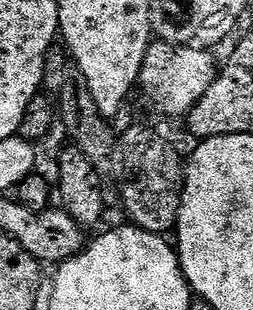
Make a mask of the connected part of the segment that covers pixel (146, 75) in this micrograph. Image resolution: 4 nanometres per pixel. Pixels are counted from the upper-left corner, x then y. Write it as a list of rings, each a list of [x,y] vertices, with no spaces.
[[[153,42],[148,48],[138,80],[148,103],[164,115],[187,116],[190,108],[210,89],[218,74],[218,59],[211,50],[199,45],[176,47],[172,43]]]

